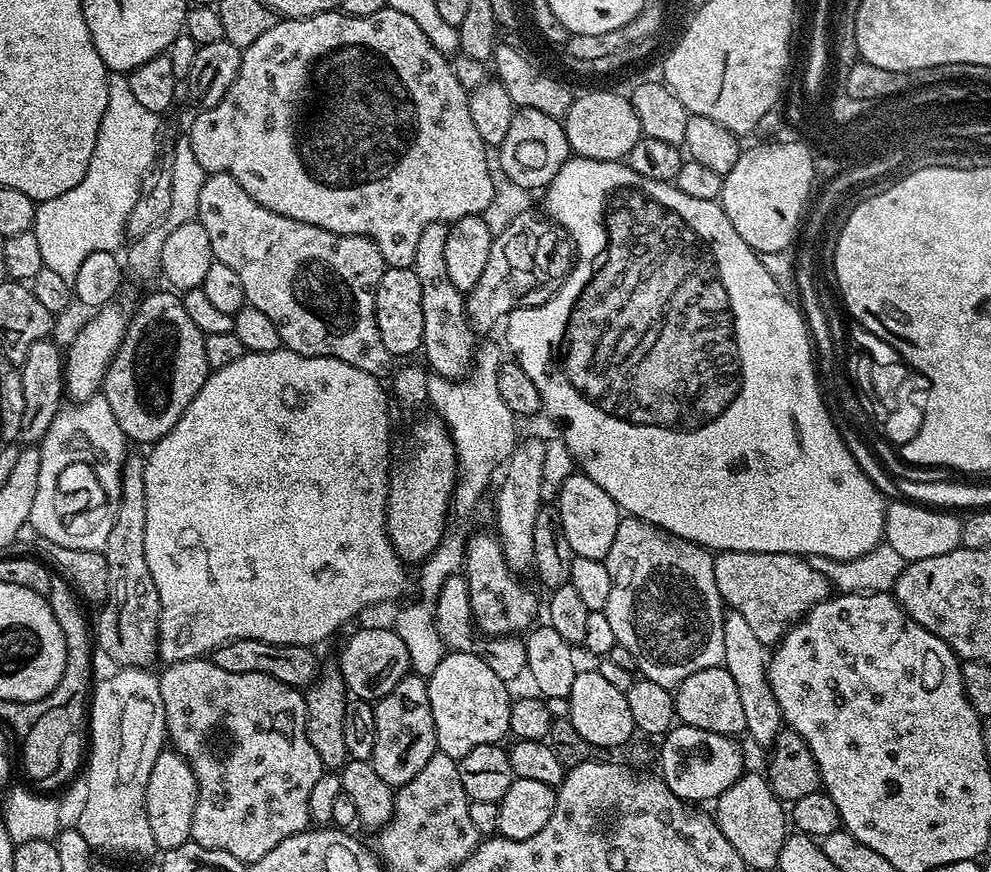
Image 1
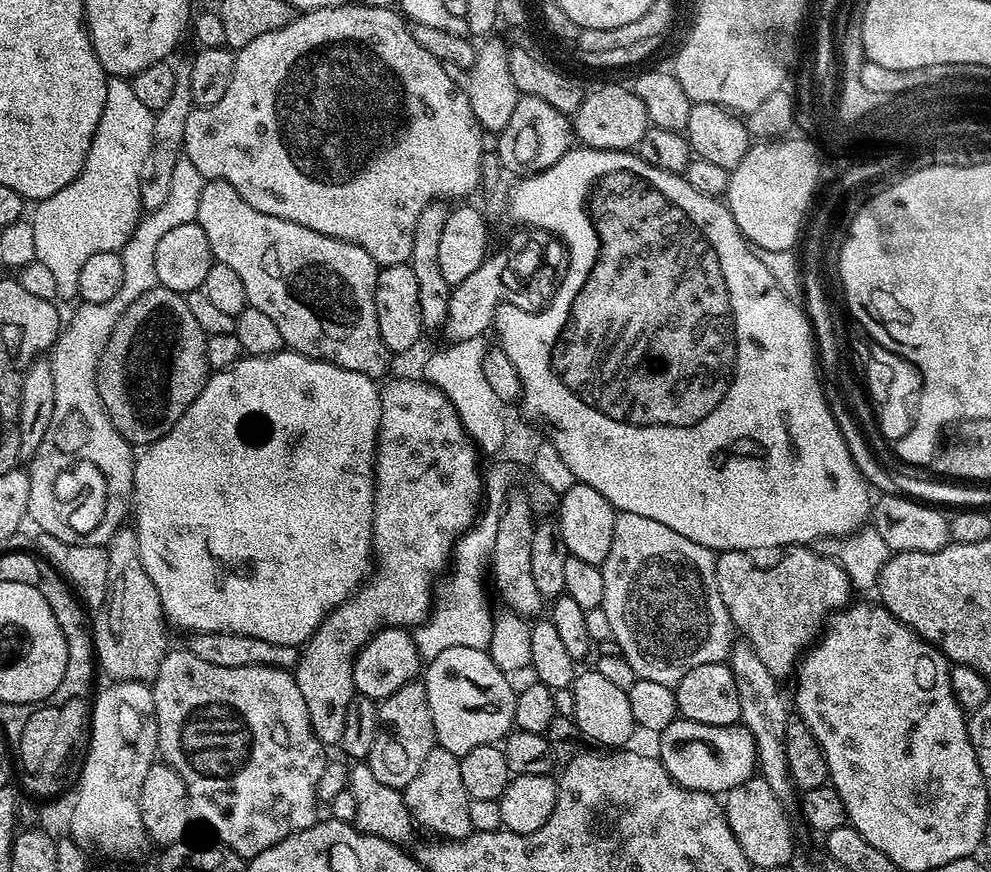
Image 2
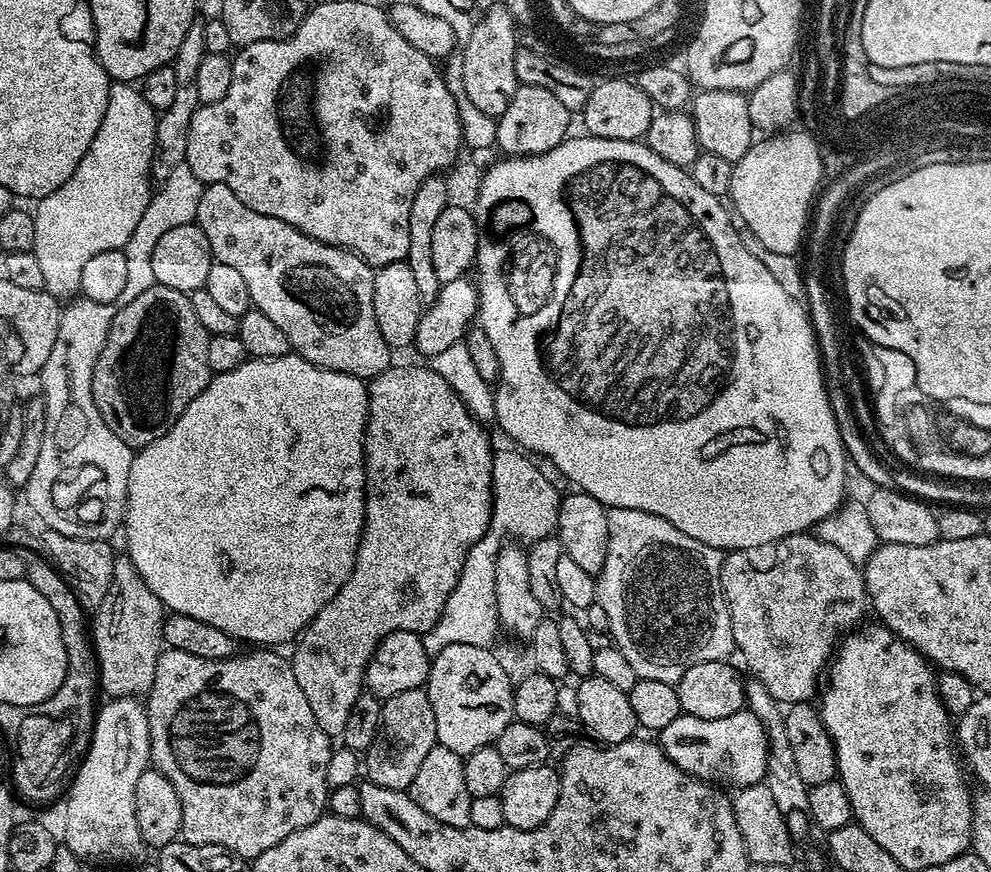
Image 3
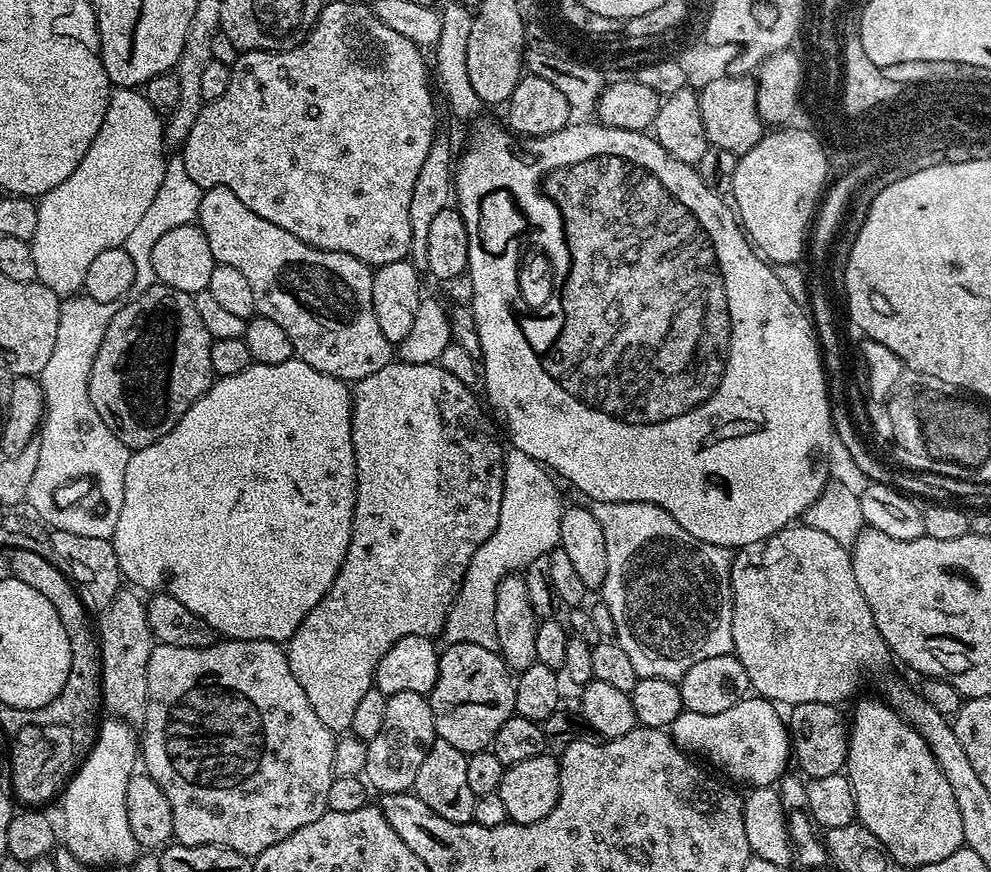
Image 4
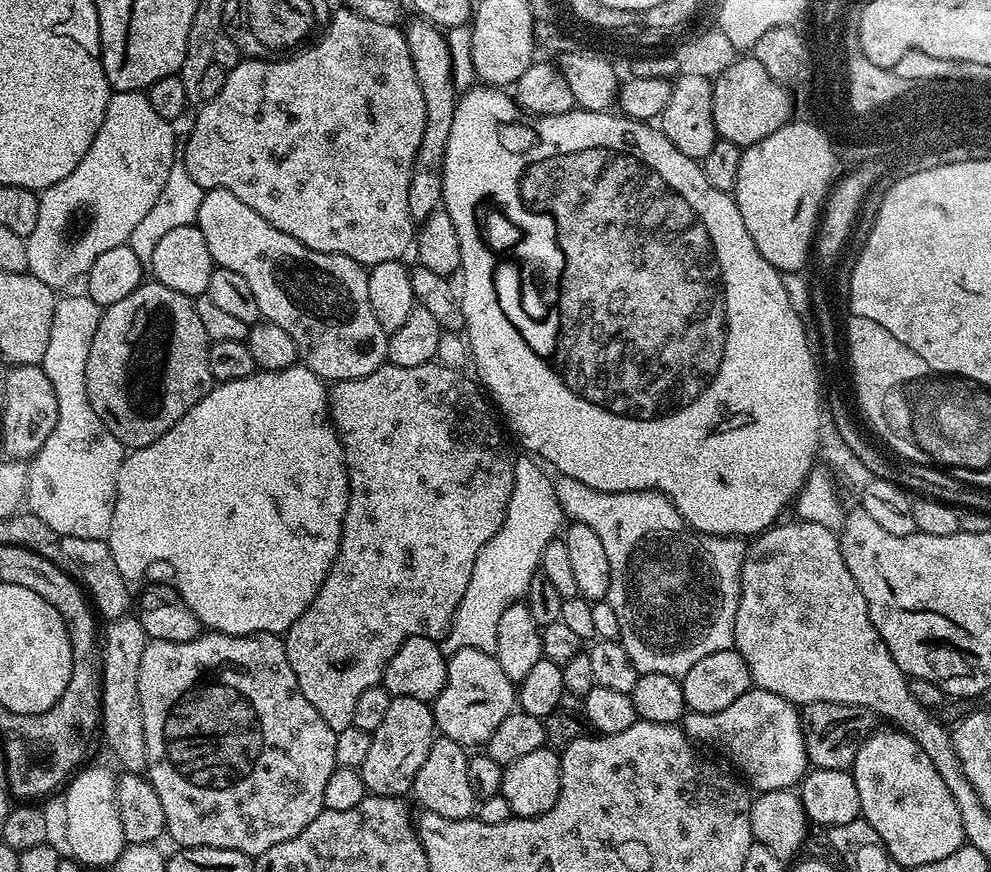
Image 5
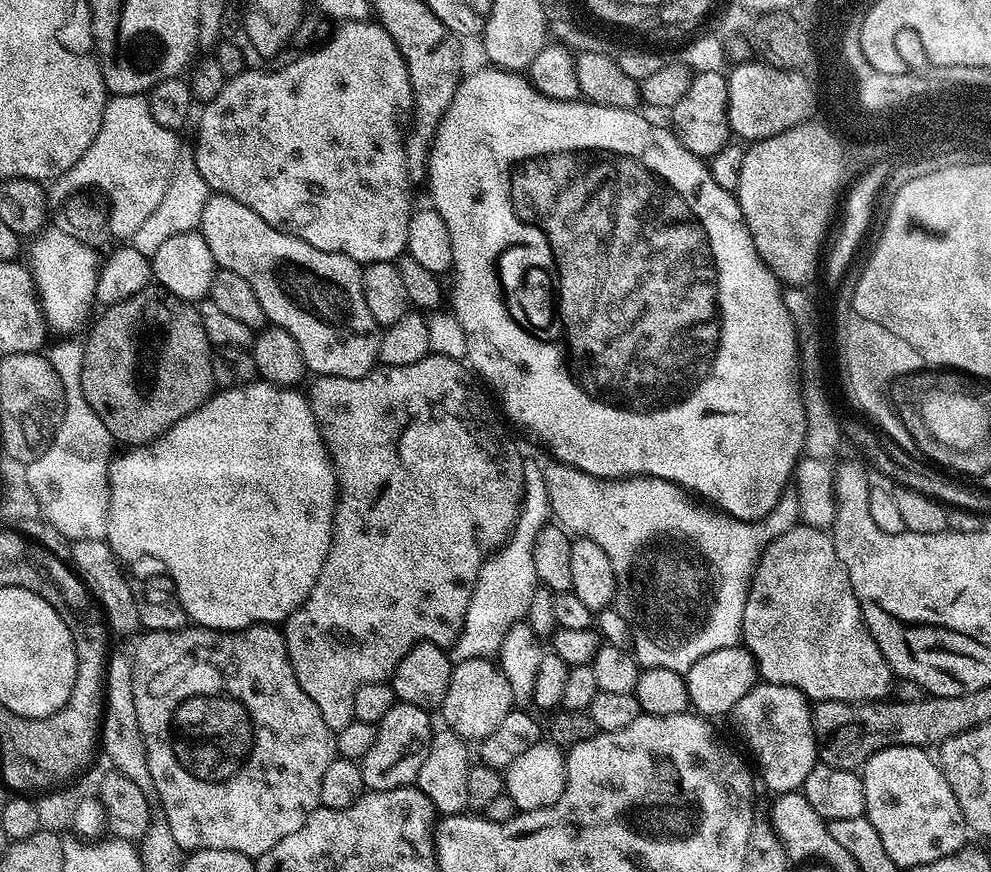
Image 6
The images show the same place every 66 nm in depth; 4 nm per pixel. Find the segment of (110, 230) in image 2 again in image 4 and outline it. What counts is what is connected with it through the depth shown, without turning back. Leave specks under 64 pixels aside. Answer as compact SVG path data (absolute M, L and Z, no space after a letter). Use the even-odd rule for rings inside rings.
M116 88L108 100L102 127L98 134L94 134L94 142L90 142L90 150L86 150L82 162L78 162L78 170L74 170L66 182L58 182L54 190L39 197L36 205L38 230L34 230L34 238L30 242L34 266L38 266L36 280L54 290L56 296L67 298L77 295L83 289L90 262L94 262L102 250L123 248L129 233L144 217L162 185L166 161L164 126L161 113L156 112L150 102L146 102L143 91Z

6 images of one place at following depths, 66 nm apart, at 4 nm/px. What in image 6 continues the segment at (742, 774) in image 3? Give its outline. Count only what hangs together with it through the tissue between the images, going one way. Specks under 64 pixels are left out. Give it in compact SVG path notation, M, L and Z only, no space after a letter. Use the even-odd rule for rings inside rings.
M757 683L738 701L730 713L730 720L740 727L750 751L760 763L758 776L764 779L772 794L803 789L806 774L818 762L816 739L812 729L812 708L807 696L796 688L781 684Z

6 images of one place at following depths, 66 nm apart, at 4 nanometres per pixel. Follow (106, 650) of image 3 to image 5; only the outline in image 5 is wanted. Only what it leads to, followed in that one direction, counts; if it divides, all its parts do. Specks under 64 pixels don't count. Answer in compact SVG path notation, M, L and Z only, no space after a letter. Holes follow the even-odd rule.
M135 615L123 616L121 620L111 621L108 629L102 632L102 651L104 653L104 689L101 694L100 719L102 734L108 739L110 747L116 751L121 760L123 771L143 773L148 767L146 758L146 734L142 730L142 706L138 702L138 666L142 662L142 650L148 644L148 636L142 630L139 619Z

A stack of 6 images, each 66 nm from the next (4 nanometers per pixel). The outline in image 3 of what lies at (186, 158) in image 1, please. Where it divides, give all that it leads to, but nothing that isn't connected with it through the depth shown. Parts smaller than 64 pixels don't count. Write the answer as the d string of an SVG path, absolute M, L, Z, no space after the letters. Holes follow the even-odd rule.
M187 162L179 163L169 178L161 181L147 208L142 214L141 221L134 226L134 231L127 239L122 251L126 254L127 277L125 288L112 303L98 303L84 297L69 301L61 311L58 336L55 340L103 340L109 334L110 326L118 311L134 302L135 298L156 284L153 268L154 247L162 235L177 226L193 223L196 219L199 199L204 193L205 185L194 174Z

